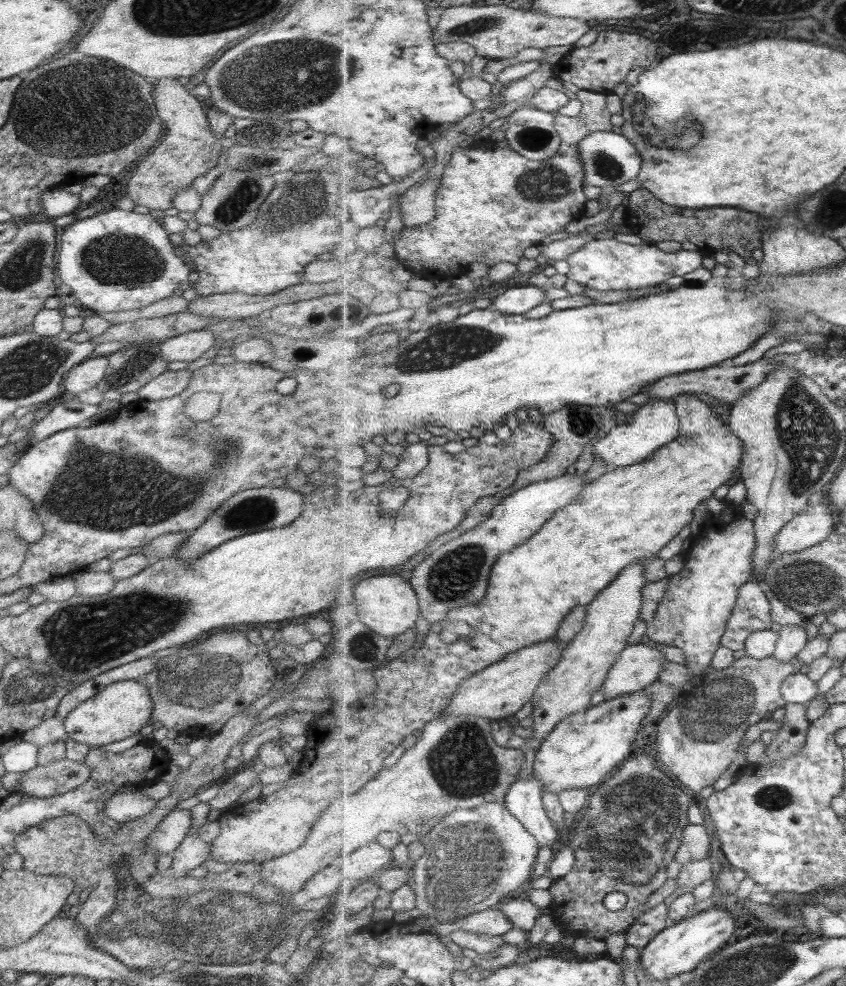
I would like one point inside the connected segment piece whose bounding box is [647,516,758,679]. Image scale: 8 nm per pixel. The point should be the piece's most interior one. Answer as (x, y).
(695, 615)

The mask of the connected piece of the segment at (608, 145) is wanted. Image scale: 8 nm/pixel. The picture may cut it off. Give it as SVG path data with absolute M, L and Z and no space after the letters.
M614 131L592 133L579 144L579 151L587 171L588 186L599 186L601 189L606 189L607 186L620 186L634 178L639 178L643 169L643 155L640 154L639 147L626 134L617 134Z

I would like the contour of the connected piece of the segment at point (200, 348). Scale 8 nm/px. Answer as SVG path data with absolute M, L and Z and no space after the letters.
M198 329L160 342L161 356L168 362L192 362L200 358L219 340L208 329Z

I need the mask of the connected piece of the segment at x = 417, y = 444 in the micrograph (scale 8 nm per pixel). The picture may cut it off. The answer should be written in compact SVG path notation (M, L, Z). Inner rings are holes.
M412 438L400 456L399 464L392 470L393 476L402 479L420 476L431 465L430 447L427 440Z

